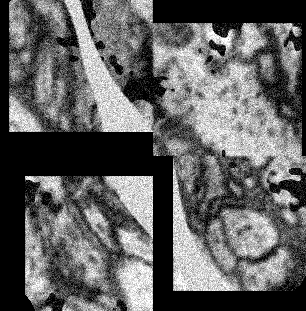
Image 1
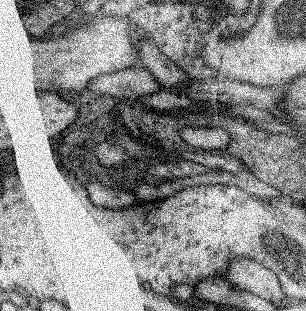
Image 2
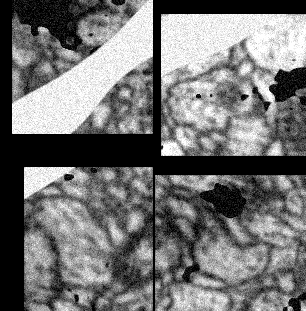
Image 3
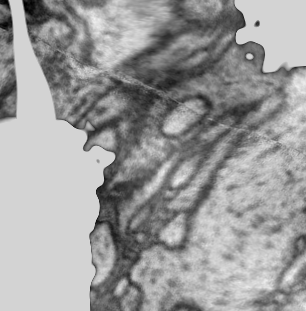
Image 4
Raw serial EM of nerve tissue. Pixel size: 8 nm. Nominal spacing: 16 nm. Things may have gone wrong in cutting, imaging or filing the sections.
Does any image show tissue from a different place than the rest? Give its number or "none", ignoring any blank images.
3

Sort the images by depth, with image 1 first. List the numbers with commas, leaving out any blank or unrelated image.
1, 4, 2

